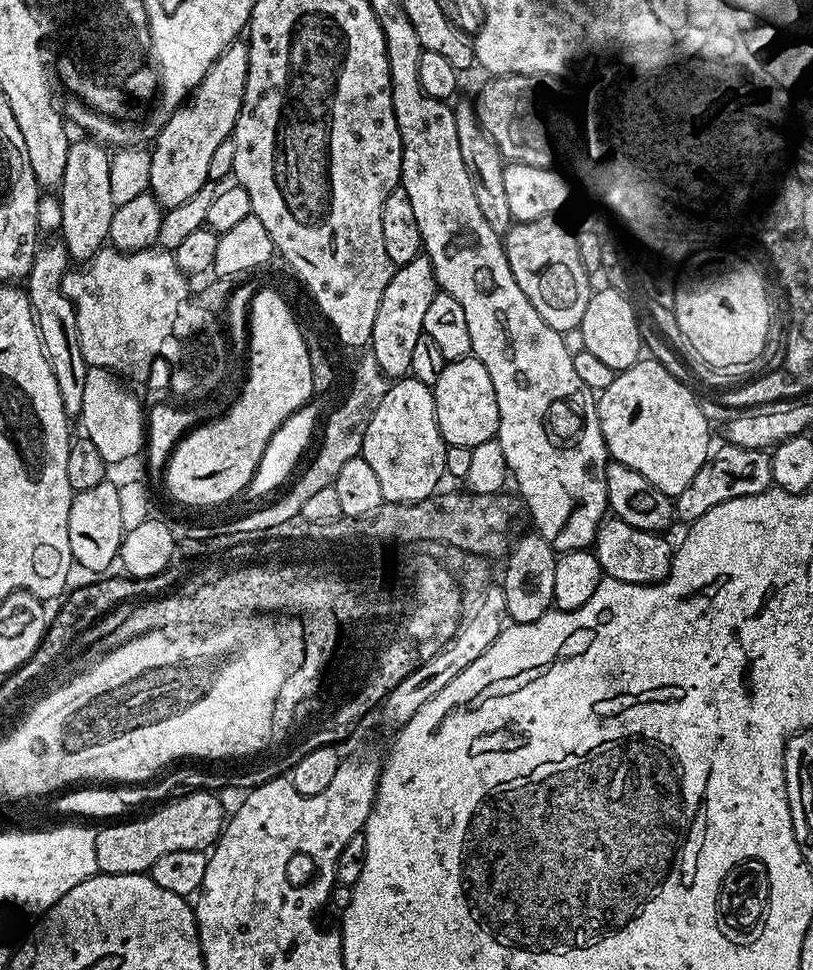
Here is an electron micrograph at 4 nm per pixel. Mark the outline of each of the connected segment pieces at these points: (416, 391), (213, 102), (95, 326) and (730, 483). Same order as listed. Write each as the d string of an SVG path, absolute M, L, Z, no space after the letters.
M411 378L389 383L388 392L378 410L374 410L374 418L370 418L362 453L378 477L385 501L389 504L413 504L429 499L441 487L440 479L445 479L448 447L438 430L431 387Z
M235 42L218 57L187 100L160 128L151 145L149 189L161 209L167 210L186 202L202 186L209 183L210 161L214 150L226 142L234 130L242 106L242 93L248 69L248 46Z
M105 246L94 253L86 267L77 268L80 268L77 272L70 270L64 275L64 292L76 308L82 358L89 366L105 368L128 382L146 379L152 372L152 363L158 360L162 342L172 334L178 306L190 295L189 277L178 270L172 252L168 250L120 252Z
M724 442L721 448L709 455L707 462L694 474L694 482L682 490L674 498L676 505L676 515L685 525L690 526L706 510L714 510L722 502L730 502L730 498L746 498L754 494L762 494L773 487L772 479L772 458L767 451L746 450L740 446Z

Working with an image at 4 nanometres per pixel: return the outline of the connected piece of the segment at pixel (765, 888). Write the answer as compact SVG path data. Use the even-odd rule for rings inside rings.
M743 856L742 862L738 862L734 868L730 868L728 876L724 876L720 881L720 892L714 897L718 900L718 902L716 902L716 914L718 914L718 918L712 919L716 925L714 934L718 934L718 936L722 938L722 942L727 951L740 952L744 947L761 941L765 930L768 929L770 918L772 917L773 895L774 881L772 870L771 867L766 866L763 861L752 862L749 856ZM728 930L732 930L732 932L730 932L730 938L732 938L734 942L744 942L744 944L736 944L736 946L734 946L734 942L726 942L728 940Z

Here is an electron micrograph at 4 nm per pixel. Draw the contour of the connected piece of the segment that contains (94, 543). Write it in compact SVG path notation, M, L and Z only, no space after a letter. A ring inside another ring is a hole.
M105 478L98 486L90 490L75 493L70 506L68 533L70 534L70 550L72 559L80 564L88 574L104 574L111 564L117 563L120 554L120 543L124 540L125 530L121 521L121 501L118 499L118 487Z

